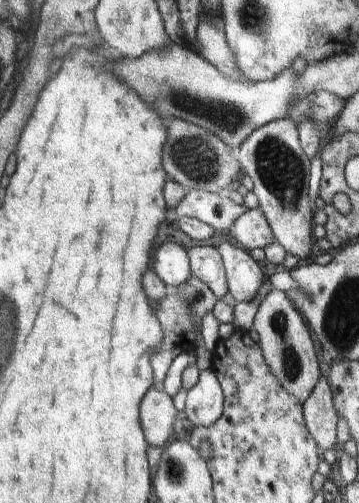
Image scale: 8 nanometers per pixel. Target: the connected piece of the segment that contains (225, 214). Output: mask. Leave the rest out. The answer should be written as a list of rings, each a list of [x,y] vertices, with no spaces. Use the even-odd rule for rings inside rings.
[[[189,190],[175,207],[174,217],[189,217],[207,223],[217,233],[228,233],[231,225],[248,211],[243,205],[233,205],[219,195],[204,190]]]

